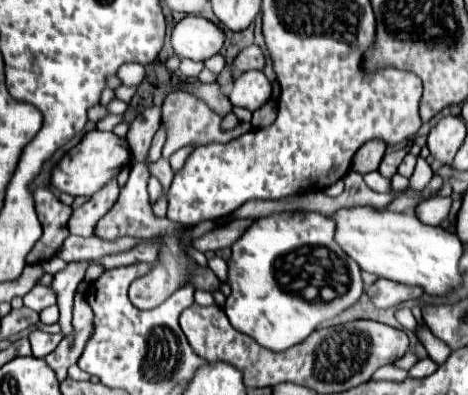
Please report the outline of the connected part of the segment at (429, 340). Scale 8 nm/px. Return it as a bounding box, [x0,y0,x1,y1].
[416,325,452,365]

